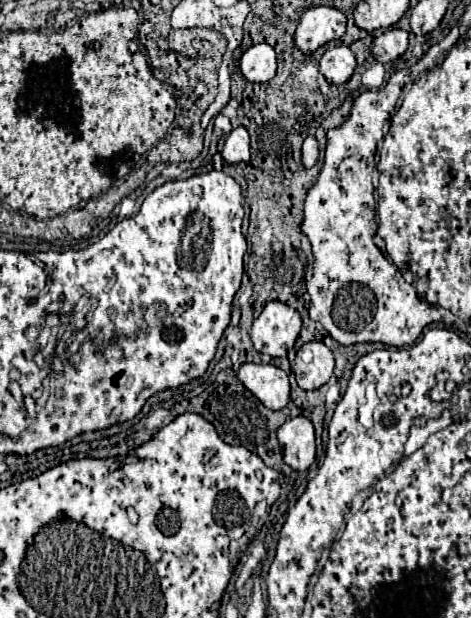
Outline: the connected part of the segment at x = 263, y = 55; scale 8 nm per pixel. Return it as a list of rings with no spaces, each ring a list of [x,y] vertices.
[[[255,44],[243,52],[239,68],[249,82],[269,82],[275,76],[275,50],[269,44]]]

